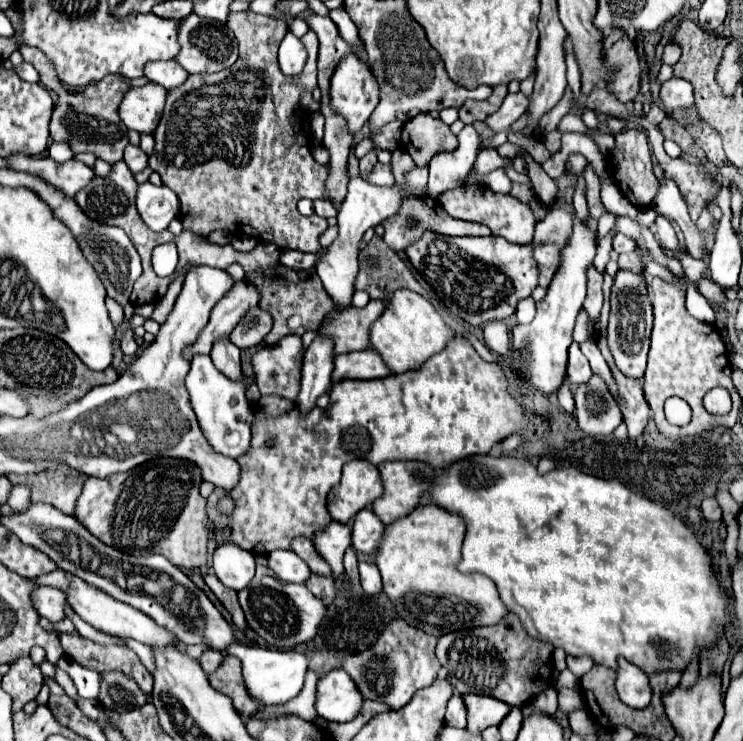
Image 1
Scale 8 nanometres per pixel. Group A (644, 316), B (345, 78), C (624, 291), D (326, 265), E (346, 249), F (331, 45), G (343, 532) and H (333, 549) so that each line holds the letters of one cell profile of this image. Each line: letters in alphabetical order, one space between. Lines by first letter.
A C
B
D E
F
G H

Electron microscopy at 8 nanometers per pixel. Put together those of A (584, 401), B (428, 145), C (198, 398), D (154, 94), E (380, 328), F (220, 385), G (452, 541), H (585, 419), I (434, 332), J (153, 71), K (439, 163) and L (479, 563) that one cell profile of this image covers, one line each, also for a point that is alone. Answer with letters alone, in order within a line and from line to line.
A H
B
C F
D
E I
G
J
K
L

